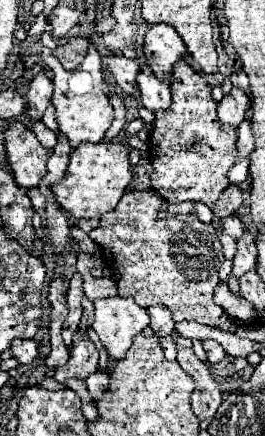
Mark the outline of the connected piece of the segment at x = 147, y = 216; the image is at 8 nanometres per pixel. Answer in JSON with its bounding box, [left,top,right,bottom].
[88,190,224,328]

